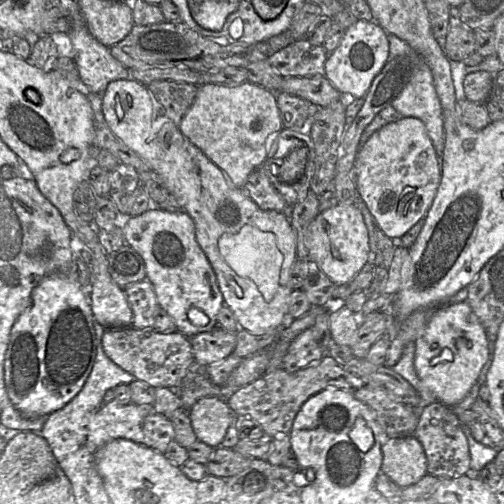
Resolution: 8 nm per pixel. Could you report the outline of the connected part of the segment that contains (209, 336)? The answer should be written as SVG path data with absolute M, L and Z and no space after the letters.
M217 325L210 331L192 336L189 340L195 361L208 366L233 353L237 342L237 332L228 331Z

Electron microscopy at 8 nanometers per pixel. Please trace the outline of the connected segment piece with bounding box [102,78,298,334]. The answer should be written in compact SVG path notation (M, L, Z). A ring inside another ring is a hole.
M132 78L111 81L102 94L102 111L113 134L162 178L169 194L177 199L182 211L193 220L196 241L213 268L224 304L234 314L238 328L252 334L263 334L284 326L288 320L288 299L292 291L291 269L298 259L296 234L290 219L283 212L261 210L243 187L235 187L226 174L181 133L179 126L166 115L163 105L138 81ZM230 279L235 280L242 289L242 297L237 297L233 292L228 283Z

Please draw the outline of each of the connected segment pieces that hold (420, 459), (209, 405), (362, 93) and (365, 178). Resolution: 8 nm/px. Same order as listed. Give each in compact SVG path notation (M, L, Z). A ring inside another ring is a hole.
M413 435L389 438L381 448L381 471L402 490L427 474L423 446Z
M217 396L199 399L188 414L197 439L214 449L221 446L235 416L226 399Z
M358 20L350 26L325 63L325 77L341 94L351 94L356 99L364 99L374 78L389 60L387 32L377 23Z
M413 117L402 118L375 132L359 149L349 174L355 182L358 197L365 203L376 225L389 238L402 237L430 209L441 181L437 153L424 123Z

